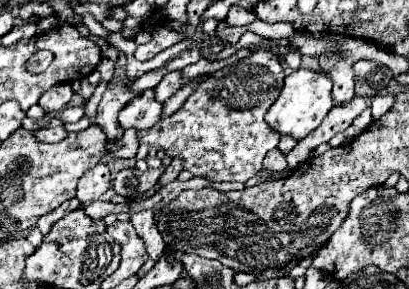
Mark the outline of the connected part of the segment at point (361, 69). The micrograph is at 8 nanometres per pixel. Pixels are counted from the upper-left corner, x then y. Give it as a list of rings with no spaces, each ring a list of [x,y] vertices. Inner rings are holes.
[[[358,60],[354,64],[354,72],[356,72],[356,94],[364,98],[380,94],[392,80],[392,72],[384,64],[372,60]]]

